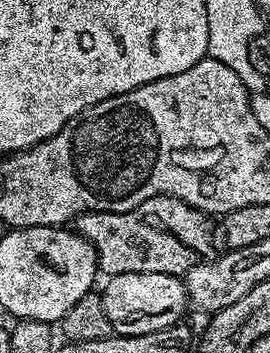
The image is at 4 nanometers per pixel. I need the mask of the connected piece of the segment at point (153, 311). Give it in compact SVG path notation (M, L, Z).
M122 273L110 278L108 285L101 289L105 313L109 317L114 332L120 337L145 335L149 331L161 331L170 325L178 325L184 320L183 312L189 309L189 290L179 277L164 273Z

